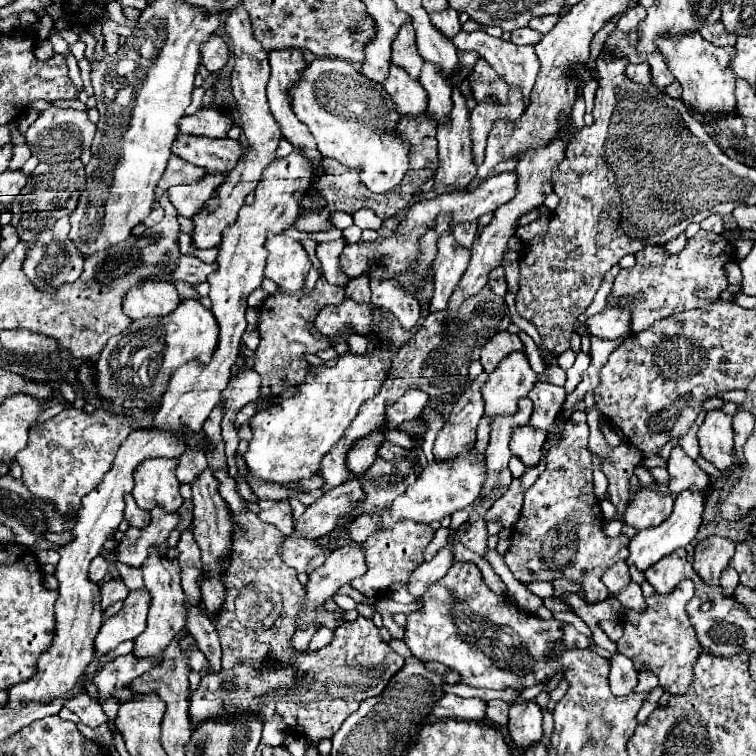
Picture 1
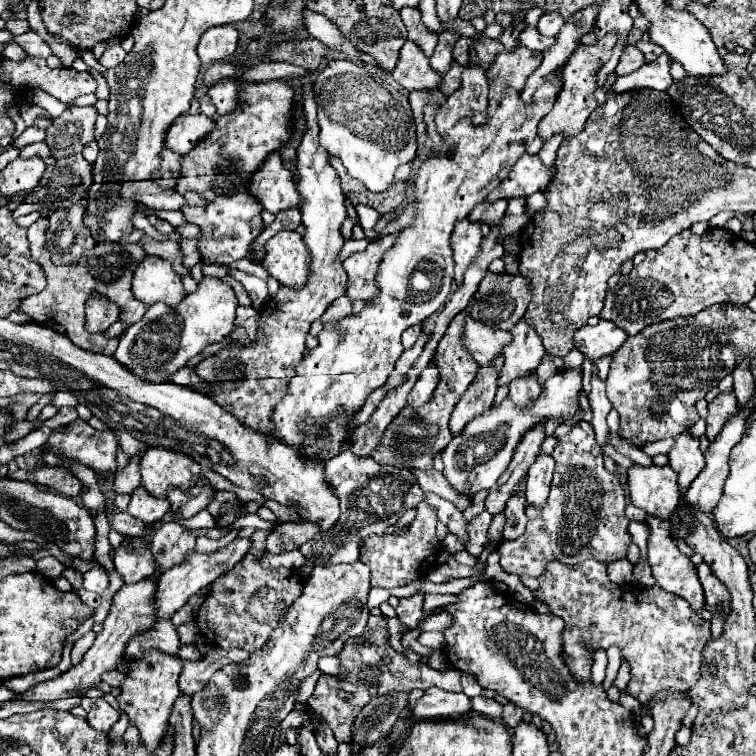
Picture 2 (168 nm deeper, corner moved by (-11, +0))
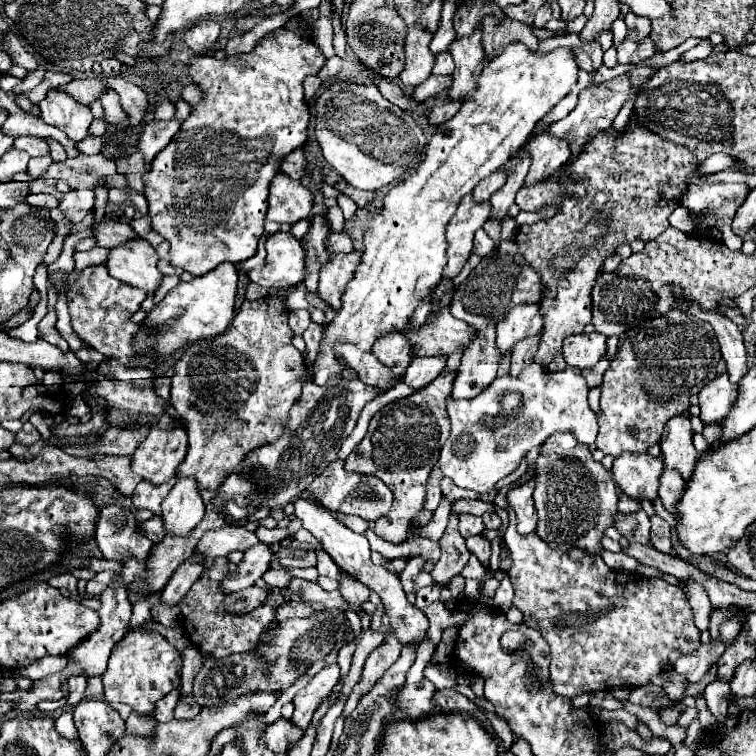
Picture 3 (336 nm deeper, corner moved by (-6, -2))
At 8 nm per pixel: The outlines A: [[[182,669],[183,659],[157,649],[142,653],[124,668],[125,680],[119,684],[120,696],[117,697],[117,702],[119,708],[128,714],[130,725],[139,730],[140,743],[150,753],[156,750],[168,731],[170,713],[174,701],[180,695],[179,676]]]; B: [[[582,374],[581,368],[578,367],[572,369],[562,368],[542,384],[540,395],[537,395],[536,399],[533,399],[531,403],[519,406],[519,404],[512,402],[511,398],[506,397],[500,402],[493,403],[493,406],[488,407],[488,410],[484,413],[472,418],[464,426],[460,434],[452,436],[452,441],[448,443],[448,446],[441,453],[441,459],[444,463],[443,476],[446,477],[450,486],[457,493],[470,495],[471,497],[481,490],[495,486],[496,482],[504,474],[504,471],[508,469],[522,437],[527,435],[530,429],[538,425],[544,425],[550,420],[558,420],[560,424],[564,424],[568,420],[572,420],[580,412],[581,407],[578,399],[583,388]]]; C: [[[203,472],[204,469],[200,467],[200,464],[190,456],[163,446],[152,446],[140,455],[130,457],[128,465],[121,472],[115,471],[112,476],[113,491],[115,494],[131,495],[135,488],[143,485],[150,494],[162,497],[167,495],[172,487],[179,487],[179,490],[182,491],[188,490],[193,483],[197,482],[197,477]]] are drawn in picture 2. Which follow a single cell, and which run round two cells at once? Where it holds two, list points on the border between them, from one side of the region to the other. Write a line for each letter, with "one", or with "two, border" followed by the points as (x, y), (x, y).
A: one
B: one
C: two, border (140, 455), (138, 457), (138, 469), (141, 484)

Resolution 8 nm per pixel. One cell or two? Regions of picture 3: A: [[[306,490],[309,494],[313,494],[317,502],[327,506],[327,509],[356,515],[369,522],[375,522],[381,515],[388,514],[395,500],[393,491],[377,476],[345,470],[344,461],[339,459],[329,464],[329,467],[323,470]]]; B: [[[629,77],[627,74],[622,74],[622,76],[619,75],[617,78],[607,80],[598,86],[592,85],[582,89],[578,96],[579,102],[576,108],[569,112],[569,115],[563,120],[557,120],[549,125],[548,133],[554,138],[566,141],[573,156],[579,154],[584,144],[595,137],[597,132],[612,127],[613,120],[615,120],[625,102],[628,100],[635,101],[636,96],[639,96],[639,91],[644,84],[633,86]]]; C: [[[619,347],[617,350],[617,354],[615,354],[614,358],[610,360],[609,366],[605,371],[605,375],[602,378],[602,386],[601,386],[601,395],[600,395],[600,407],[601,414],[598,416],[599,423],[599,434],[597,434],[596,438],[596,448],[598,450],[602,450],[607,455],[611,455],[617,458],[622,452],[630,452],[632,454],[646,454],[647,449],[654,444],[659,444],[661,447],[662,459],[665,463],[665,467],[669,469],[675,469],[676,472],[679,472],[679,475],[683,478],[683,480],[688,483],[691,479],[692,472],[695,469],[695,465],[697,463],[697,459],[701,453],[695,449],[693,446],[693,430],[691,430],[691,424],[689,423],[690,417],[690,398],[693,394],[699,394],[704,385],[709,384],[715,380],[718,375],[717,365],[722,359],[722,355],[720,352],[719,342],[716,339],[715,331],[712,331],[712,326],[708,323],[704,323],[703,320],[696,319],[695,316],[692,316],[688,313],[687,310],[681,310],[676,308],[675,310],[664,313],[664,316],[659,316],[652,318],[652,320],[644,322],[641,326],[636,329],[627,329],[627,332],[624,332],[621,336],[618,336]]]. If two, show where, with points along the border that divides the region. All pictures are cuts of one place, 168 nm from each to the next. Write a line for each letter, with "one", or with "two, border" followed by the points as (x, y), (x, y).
A: one
B: one
C: two, border (688, 417), (683, 415), (672, 416), (662, 429), (659, 443)

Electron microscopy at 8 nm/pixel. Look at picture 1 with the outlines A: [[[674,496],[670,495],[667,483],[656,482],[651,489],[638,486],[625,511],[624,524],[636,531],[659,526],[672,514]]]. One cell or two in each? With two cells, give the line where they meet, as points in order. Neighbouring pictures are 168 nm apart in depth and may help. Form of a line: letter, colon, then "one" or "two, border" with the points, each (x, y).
A: one

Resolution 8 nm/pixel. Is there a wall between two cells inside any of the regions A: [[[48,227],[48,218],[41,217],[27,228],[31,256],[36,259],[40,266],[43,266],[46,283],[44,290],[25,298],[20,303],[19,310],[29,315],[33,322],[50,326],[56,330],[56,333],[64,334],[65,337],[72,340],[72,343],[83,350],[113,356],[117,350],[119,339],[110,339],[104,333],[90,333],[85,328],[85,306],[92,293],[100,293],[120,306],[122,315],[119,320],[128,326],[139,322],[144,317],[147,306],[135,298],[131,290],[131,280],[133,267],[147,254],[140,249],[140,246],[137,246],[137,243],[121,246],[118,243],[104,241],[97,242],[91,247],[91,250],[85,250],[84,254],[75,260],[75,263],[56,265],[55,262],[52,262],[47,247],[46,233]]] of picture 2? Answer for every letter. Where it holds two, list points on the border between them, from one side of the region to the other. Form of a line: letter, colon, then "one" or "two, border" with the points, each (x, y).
A: one

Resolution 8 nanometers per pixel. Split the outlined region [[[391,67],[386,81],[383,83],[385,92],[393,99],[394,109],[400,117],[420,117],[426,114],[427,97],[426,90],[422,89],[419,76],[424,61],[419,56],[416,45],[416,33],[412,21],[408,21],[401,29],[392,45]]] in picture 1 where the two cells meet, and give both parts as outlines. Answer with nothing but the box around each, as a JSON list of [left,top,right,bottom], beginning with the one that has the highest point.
[[391,21,424,79],[382,63,426,117]]

